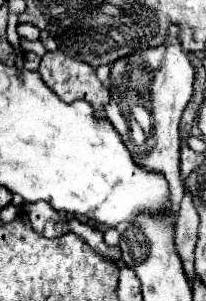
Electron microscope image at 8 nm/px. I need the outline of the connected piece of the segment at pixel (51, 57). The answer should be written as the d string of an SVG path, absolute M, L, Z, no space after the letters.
M52 51L42 57L38 73L62 101L74 103L84 99L94 107L96 119L106 119L104 107L110 101L110 91L98 81L94 67L70 59L62 51Z

